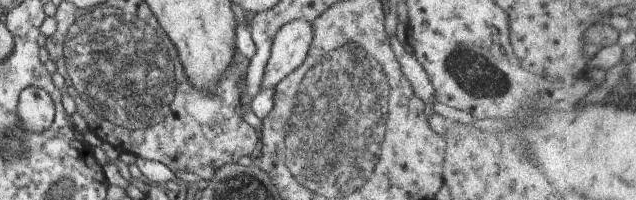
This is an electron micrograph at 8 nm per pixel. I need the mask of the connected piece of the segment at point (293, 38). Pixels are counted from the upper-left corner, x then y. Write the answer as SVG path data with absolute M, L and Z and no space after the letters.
M304 18L279 27L269 49L259 91L276 89L277 83L302 63L312 39L311 22Z

